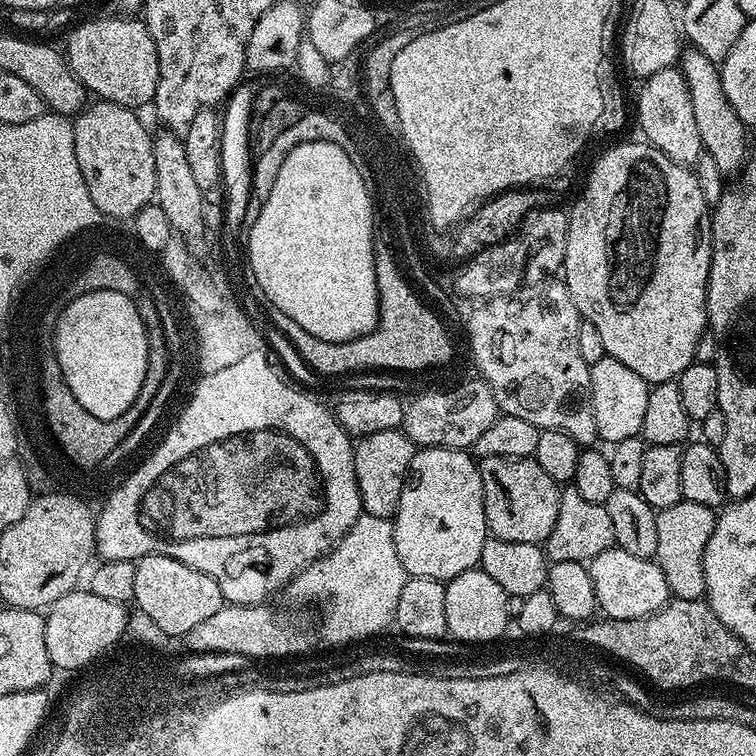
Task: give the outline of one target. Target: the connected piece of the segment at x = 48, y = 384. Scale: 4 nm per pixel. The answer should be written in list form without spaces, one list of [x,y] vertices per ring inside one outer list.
[[[50,354],[45,358],[43,371],[44,397],[47,401],[48,411],[46,424],[53,431],[52,436],[57,439],[56,448],[64,451],[66,459],[73,460],[80,468],[90,468],[89,470],[99,469],[100,464],[111,454],[111,451],[134,430],[142,416],[147,413],[147,408],[154,402],[159,388],[163,386],[163,382],[152,380],[152,367],[147,365],[146,378],[142,378],[142,390],[138,394],[138,398],[134,398],[134,402],[130,406],[126,406],[126,410],[122,410],[122,414],[118,414],[118,418],[103,420],[94,418],[94,414],[82,410],[78,398],[74,398],[74,394],[70,394],[70,386],[66,386],[62,366],[58,366],[55,355]]]

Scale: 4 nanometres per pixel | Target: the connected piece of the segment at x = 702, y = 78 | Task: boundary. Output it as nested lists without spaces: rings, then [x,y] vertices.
[[[695,50],[685,51],[678,61],[678,67],[690,90],[690,106],[694,106],[694,122],[698,125],[704,152],[714,158],[718,170],[722,173],[739,173],[750,155],[748,149],[750,132],[744,127],[742,118],[734,114],[734,106],[730,106],[726,90],[722,90],[719,67],[713,64],[710,58],[706,58],[706,54]]]

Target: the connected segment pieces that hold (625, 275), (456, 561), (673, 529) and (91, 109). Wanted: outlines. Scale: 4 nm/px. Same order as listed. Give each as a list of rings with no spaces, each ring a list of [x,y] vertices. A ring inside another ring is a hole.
[[[639,142],[640,144],[613,143],[605,147],[600,157],[592,164],[588,172],[588,181],[580,192],[580,197],[573,202],[568,212],[568,233],[566,234],[566,250],[562,253],[562,268],[564,276],[562,282],[570,290],[570,298],[574,298],[574,306],[578,306],[581,317],[590,322],[602,337],[602,346],[605,353],[618,362],[630,366],[638,378],[642,378],[649,386],[664,384],[667,380],[676,380],[696,358],[698,342],[706,334],[708,328],[708,275],[710,274],[710,258],[712,257],[712,218],[710,205],[702,196],[701,187],[698,186],[696,176],[691,167],[674,162],[662,154],[653,144]]]
[[[420,448],[414,454],[400,505],[394,517],[394,542],[398,558],[402,558],[402,566],[409,576],[447,582],[479,565],[482,546],[490,538],[488,511],[484,508],[480,469],[477,461],[468,455],[467,451],[459,448]]]
[[[685,499],[678,501],[674,506],[659,509],[656,513],[658,550],[654,559],[662,574],[666,574],[669,593],[677,600],[705,599],[704,555],[706,542],[710,542],[710,534],[714,534],[717,515],[717,509],[702,506],[702,502],[690,502]]]
[[[107,102],[92,103],[71,121],[78,170],[82,170],[82,178],[86,178],[86,190],[90,190],[90,198],[94,198],[101,217],[134,218],[138,210],[153,203],[156,194],[153,137],[150,132],[148,136],[133,109]]]

